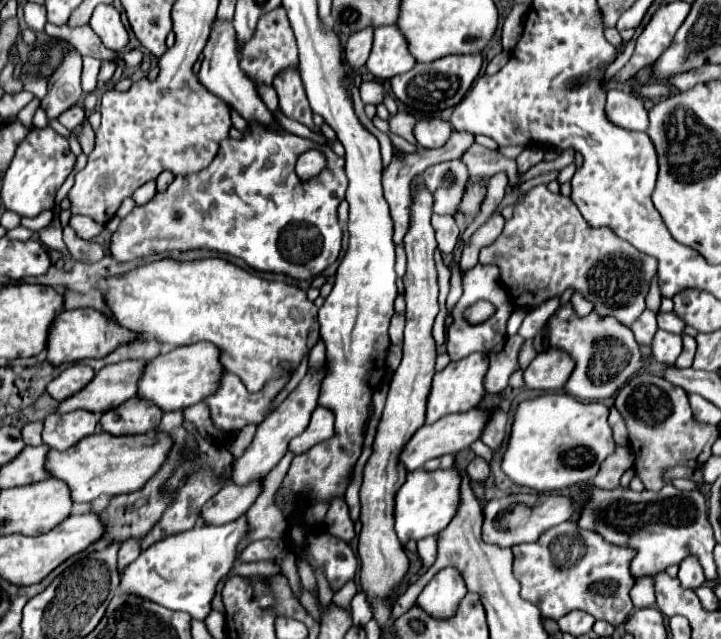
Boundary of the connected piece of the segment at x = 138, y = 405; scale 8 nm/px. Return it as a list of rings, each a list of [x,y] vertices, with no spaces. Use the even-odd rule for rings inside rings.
[[[131,398],[117,408],[107,410],[101,416],[101,426],[105,432],[121,434],[147,434],[159,426],[163,410],[149,400]]]

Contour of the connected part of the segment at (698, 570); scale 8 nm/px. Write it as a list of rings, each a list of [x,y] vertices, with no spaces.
[[[693,556],[685,558],[681,564],[679,564],[679,574],[677,578],[681,580],[681,584],[685,588],[697,588],[705,582],[705,576],[703,576],[703,568],[699,566],[699,560]]]

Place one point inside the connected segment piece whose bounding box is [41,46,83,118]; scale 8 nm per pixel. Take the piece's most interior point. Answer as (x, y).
(65, 90)

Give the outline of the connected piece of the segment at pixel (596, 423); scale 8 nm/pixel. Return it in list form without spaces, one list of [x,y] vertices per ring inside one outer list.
[[[543,394],[519,404],[511,440],[503,452],[503,472],[519,486],[539,492],[561,490],[577,482],[589,482],[601,470],[601,462],[617,448],[607,422],[609,408],[603,402],[579,402],[569,394]]]

